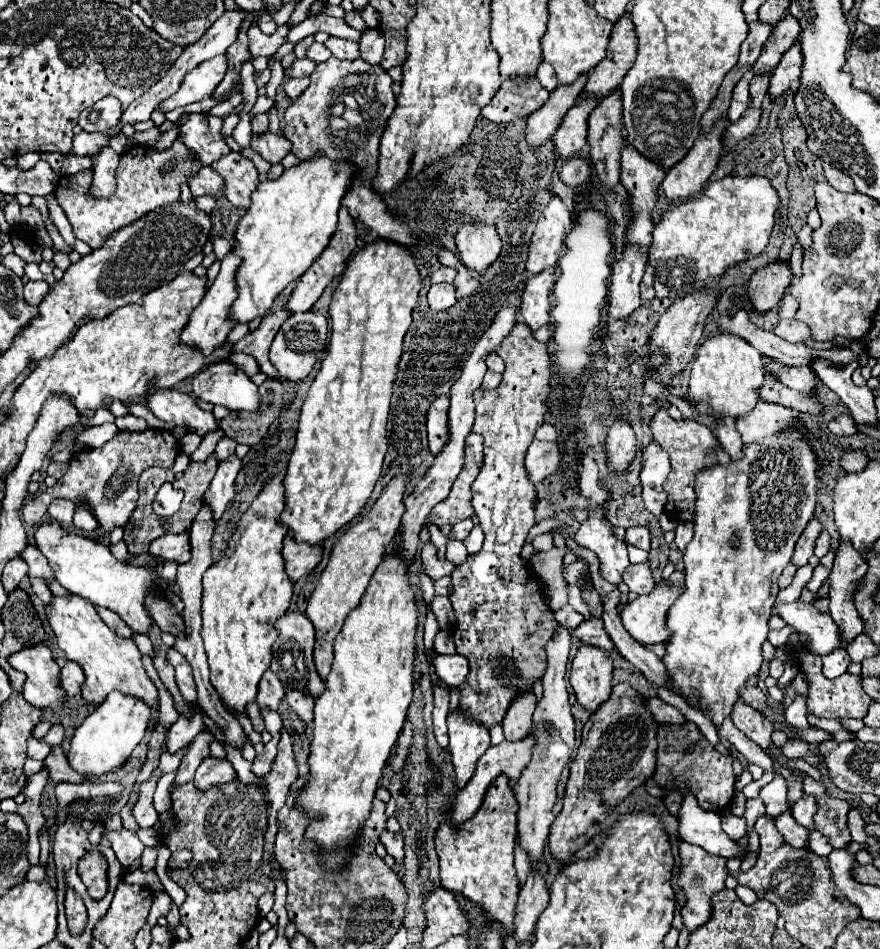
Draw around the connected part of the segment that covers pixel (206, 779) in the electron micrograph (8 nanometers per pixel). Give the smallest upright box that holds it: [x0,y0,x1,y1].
[193,756,237,792]

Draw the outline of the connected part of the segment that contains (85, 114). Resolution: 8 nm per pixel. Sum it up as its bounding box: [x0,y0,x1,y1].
[79,96,121,132]

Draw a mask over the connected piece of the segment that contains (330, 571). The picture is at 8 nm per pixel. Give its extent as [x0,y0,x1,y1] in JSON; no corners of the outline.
[307,472,413,678]

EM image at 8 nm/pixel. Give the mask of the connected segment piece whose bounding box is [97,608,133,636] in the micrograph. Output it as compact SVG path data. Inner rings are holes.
M97 608L97 614L109 624L109 628L111 628L113 632L117 632L117 634L121 634L121 636L131 636L131 634L133 634L133 630L121 620L121 616L111 614L111 612L107 612L105 608Z

